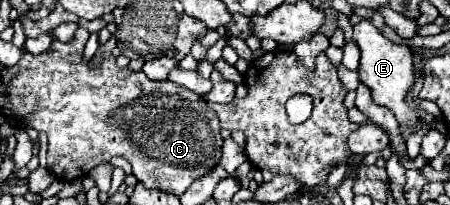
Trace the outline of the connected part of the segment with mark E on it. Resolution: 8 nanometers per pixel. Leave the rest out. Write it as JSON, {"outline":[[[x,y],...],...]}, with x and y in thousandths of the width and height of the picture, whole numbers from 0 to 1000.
{"outline":[[[804,98],[787,127],[787,185],[791,215],[804,254],[800,273],[800,332],[796,361],[804,380],[804,410],[813,410],[827,439],[831,498],[867,527],[889,605],[920,615],[929,595],[929,556],[911,537],[898,498],[902,449],[920,410],[920,293],[916,293],[916,244],[907,224],[889,224],[867,205],[822,98]]]}

